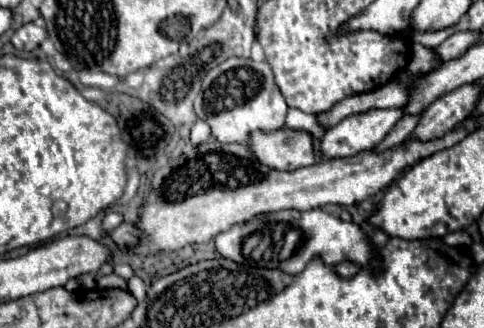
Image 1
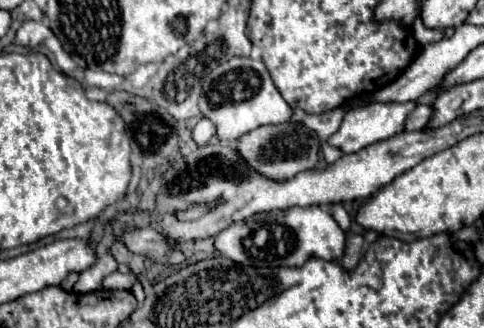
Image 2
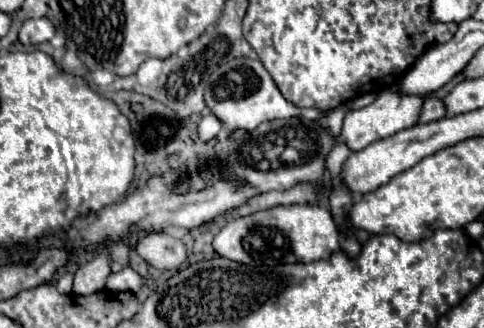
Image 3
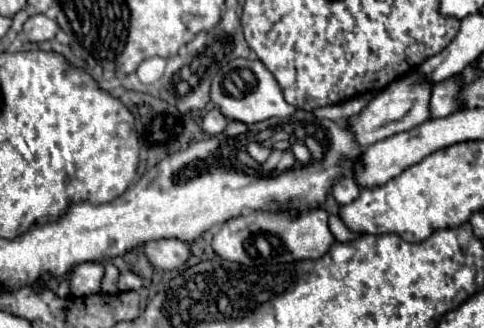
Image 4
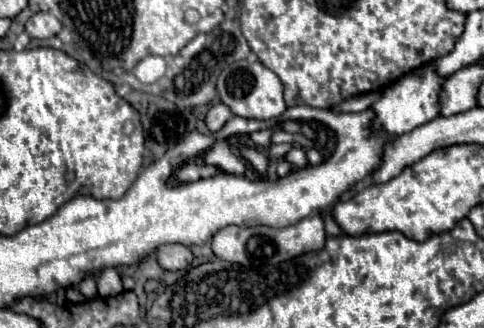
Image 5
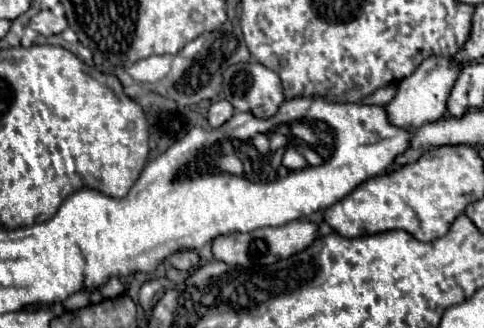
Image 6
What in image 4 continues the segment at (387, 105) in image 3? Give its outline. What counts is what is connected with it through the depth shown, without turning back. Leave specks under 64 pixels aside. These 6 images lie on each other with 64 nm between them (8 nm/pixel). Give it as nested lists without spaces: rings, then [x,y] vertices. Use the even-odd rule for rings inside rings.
[[[408,74],[396,82],[392,82],[386,90],[382,90],[362,112],[346,118],[346,126],[350,128],[354,142],[360,148],[368,148],[370,144],[384,140],[388,136],[394,136],[398,132],[410,130],[422,122],[426,122],[428,116],[428,100],[430,100],[432,86],[426,82],[418,82],[416,74]]]

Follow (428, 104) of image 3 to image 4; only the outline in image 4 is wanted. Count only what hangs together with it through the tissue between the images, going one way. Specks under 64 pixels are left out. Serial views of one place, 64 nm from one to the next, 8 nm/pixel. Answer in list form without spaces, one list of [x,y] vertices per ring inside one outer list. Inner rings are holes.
[[[456,78],[436,84],[432,88],[432,98],[430,98],[430,118],[450,116],[452,112],[456,112],[458,110],[458,102],[456,102],[458,90],[460,90],[460,84],[456,82]]]

